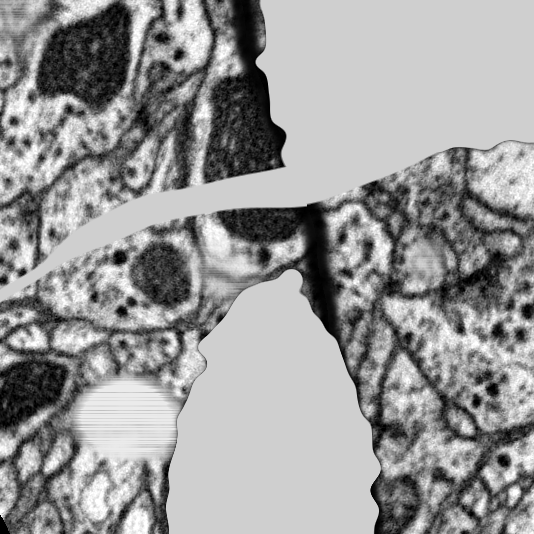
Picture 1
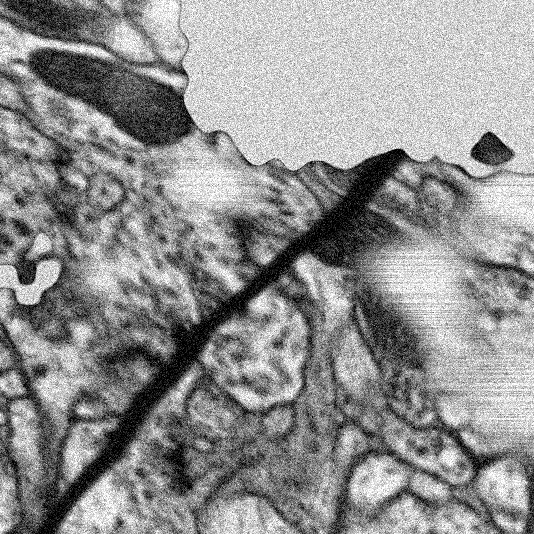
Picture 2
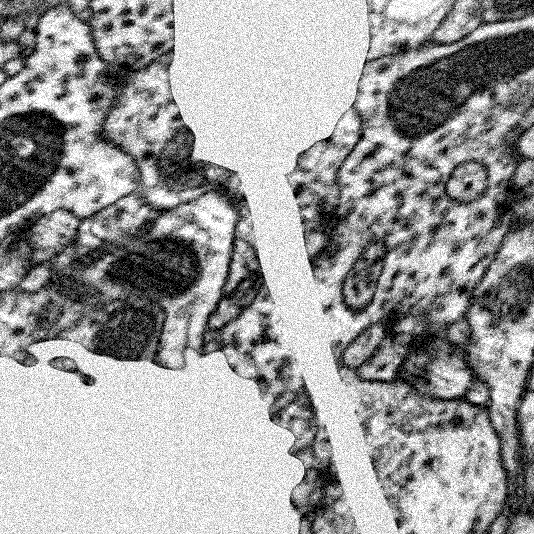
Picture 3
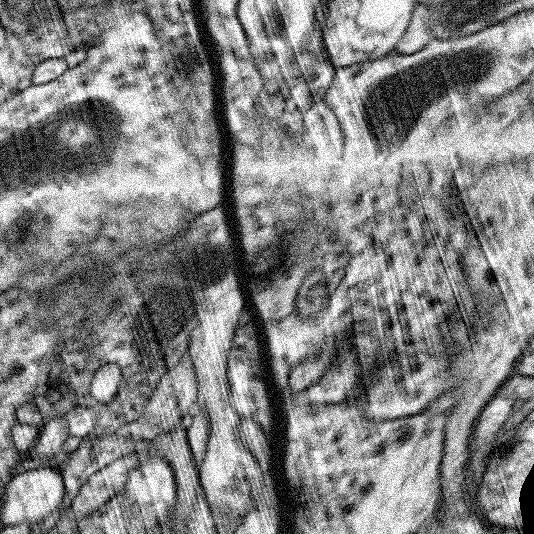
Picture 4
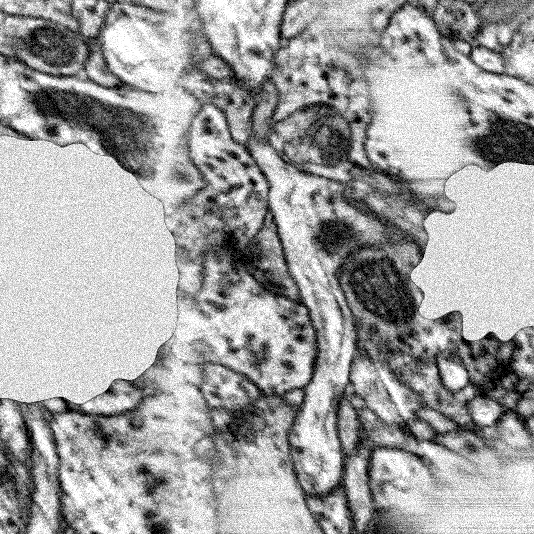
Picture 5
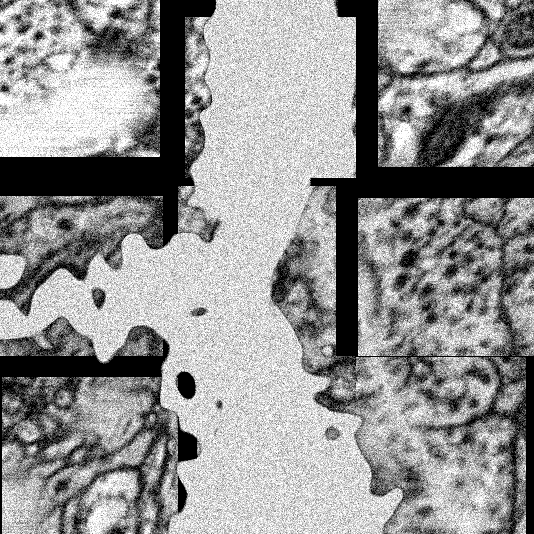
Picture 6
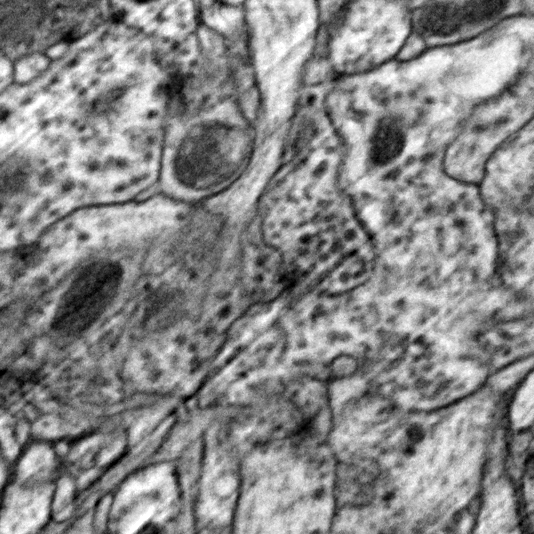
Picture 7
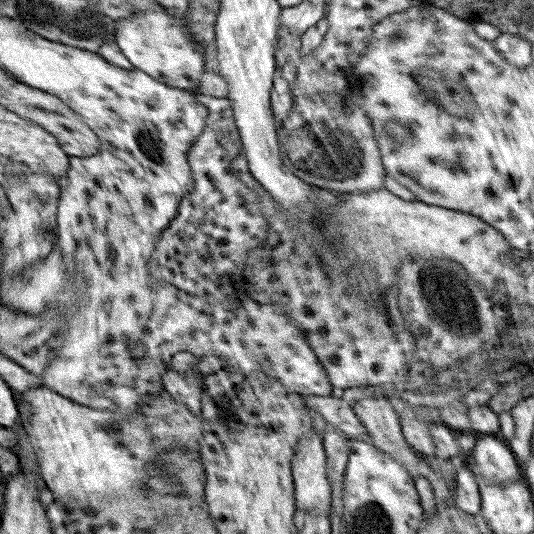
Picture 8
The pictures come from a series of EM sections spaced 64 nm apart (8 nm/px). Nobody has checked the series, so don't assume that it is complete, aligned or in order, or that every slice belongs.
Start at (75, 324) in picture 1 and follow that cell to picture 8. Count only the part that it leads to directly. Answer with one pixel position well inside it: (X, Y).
(310, 11)

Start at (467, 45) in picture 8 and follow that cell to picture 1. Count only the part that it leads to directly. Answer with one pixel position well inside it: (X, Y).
(71, 103)

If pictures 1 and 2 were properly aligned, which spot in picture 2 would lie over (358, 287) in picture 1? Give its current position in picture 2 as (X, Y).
(221, 355)

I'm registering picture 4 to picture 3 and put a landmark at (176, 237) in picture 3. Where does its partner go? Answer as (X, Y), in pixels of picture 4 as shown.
(211, 238)

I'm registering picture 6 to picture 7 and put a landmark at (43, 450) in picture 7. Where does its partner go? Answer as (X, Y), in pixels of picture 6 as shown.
(14, 452)

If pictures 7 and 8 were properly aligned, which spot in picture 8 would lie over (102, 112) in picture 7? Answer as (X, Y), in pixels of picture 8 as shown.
(443, 102)

